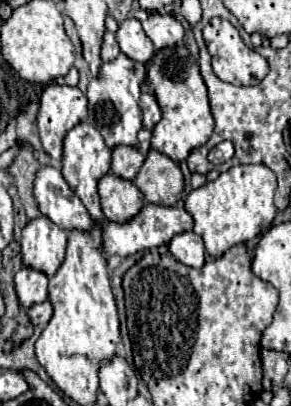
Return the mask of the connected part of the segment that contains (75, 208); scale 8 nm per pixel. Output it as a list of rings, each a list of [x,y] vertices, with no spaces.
[[[43,165],[35,175],[35,201],[39,211],[49,217],[55,225],[71,231],[87,231],[93,227],[93,221],[83,207],[81,199],[69,189],[59,169]]]

